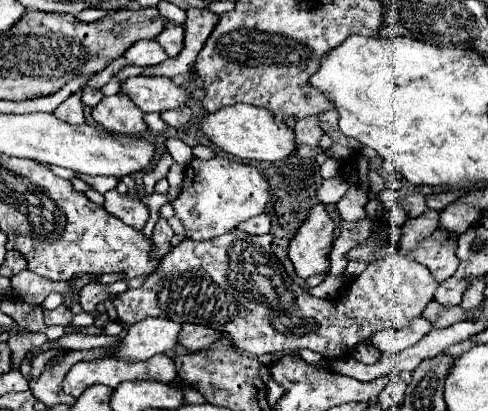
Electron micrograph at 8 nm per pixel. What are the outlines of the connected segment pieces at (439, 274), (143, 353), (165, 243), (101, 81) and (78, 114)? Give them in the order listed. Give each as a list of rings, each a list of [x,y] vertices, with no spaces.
[[[440,228],[440,232],[432,234],[432,240],[424,240],[424,244],[414,250],[414,260],[426,264],[432,276],[438,282],[444,282],[458,270],[456,248],[458,236]]]
[[[148,318],[128,328],[122,346],[116,348],[118,358],[148,360],[154,354],[168,352],[178,342],[180,324],[168,318]]]
[[[160,217],[154,226],[152,235],[152,242],[156,244],[156,252],[154,252],[156,258],[162,258],[162,256],[168,254],[168,250],[170,250],[170,238],[172,236],[174,236],[174,232],[172,232],[168,220]]]
[[[118,58],[118,60],[114,60],[112,64],[108,64],[102,72],[98,72],[98,74],[94,74],[90,80],[88,80],[88,84],[84,86],[84,88],[94,88],[94,90],[100,90],[120,68],[124,68],[126,64],[124,64],[124,58]]]
[[[82,92],[72,94],[70,98],[66,98],[56,110],[54,116],[68,122],[68,124],[84,124],[84,112],[82,112]]]

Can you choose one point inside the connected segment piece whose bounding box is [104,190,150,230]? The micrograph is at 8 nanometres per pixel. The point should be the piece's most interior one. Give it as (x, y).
(132, 212)

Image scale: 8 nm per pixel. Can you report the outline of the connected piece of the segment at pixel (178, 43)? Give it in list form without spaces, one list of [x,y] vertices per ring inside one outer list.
[[[166,24],[164,32],[160,32],[160,36],[156,40],[166,50],[166,54],[174,58],[184,48],[184,28],[178,24]]]

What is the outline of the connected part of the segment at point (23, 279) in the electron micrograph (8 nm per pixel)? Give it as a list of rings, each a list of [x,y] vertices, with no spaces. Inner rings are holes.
[[[22,270],[20,274],[12,276],[10,284],[12,284],[12,292],[20,300],[24,300],[28,304],[34,304],[34,306],[40,306],[44,302],[44,298],[52,290],[56,290],[56,282],[50,282],[42,276],[36,276],[34,272],[28,272],[28,270]]]

